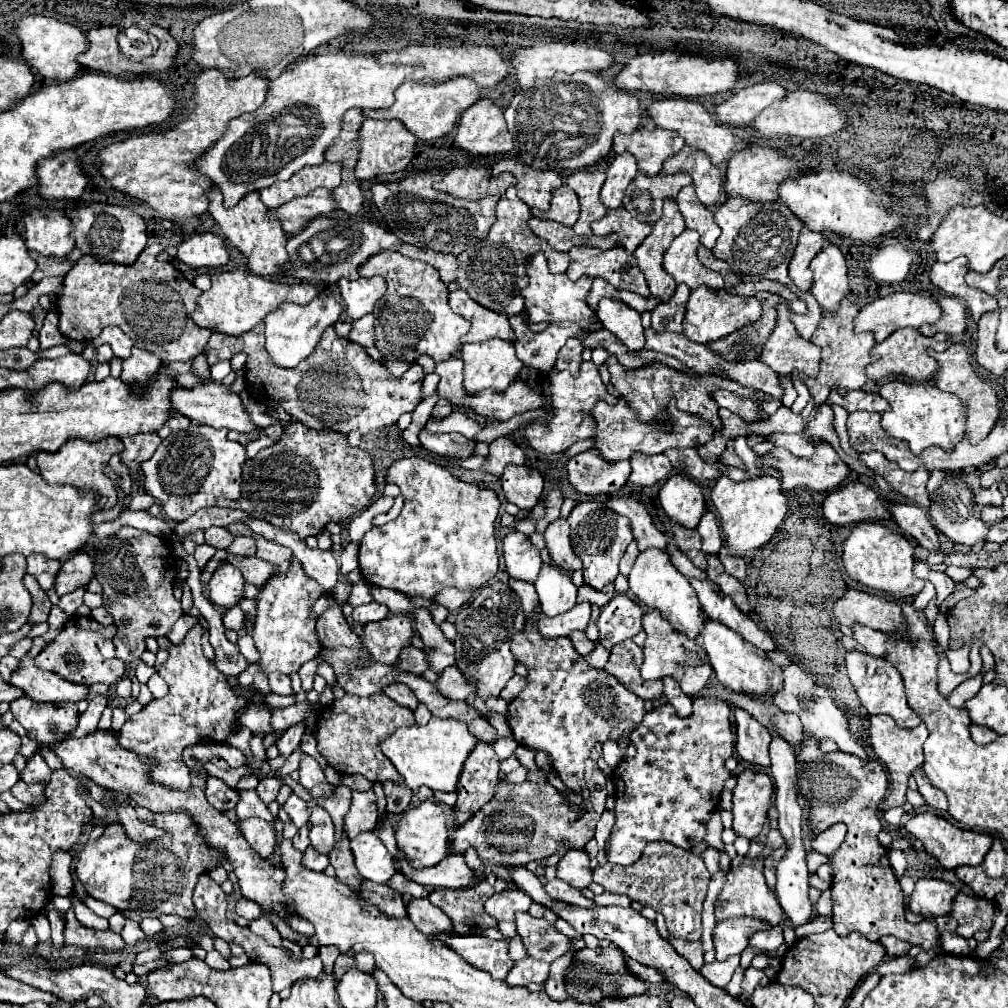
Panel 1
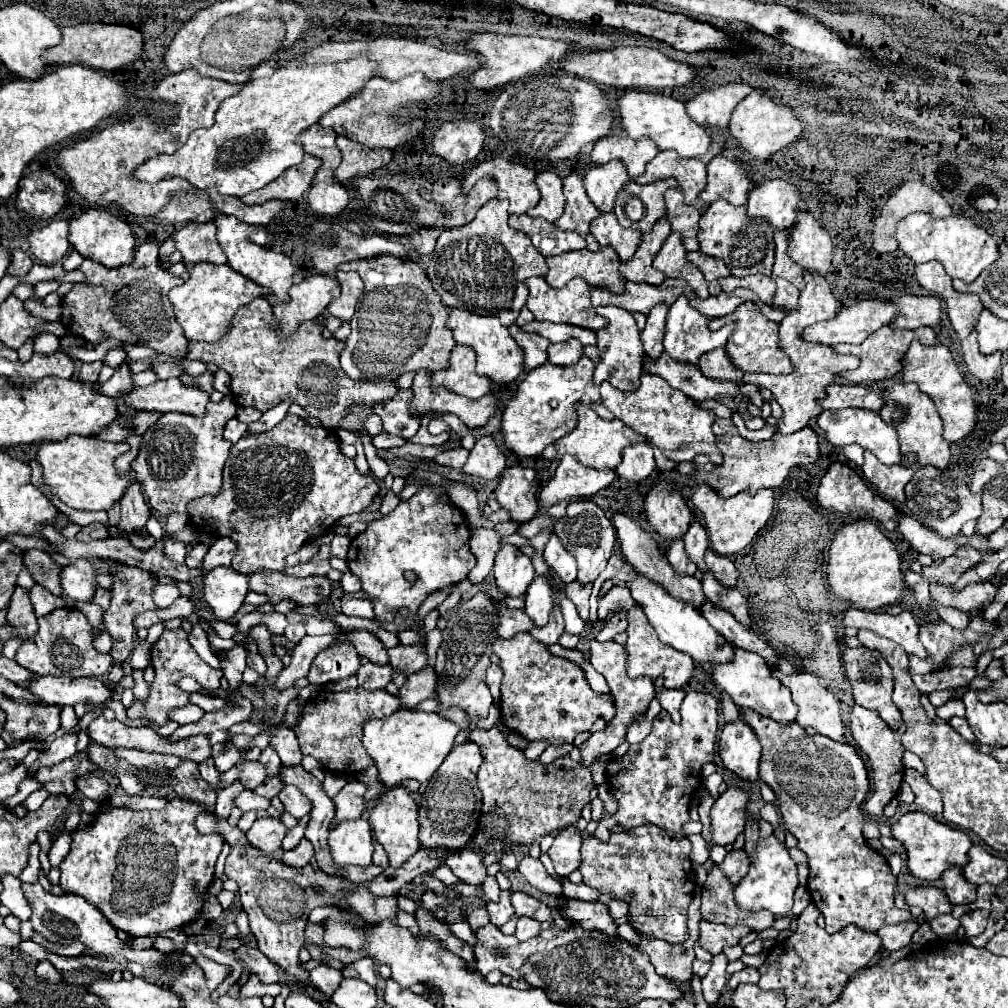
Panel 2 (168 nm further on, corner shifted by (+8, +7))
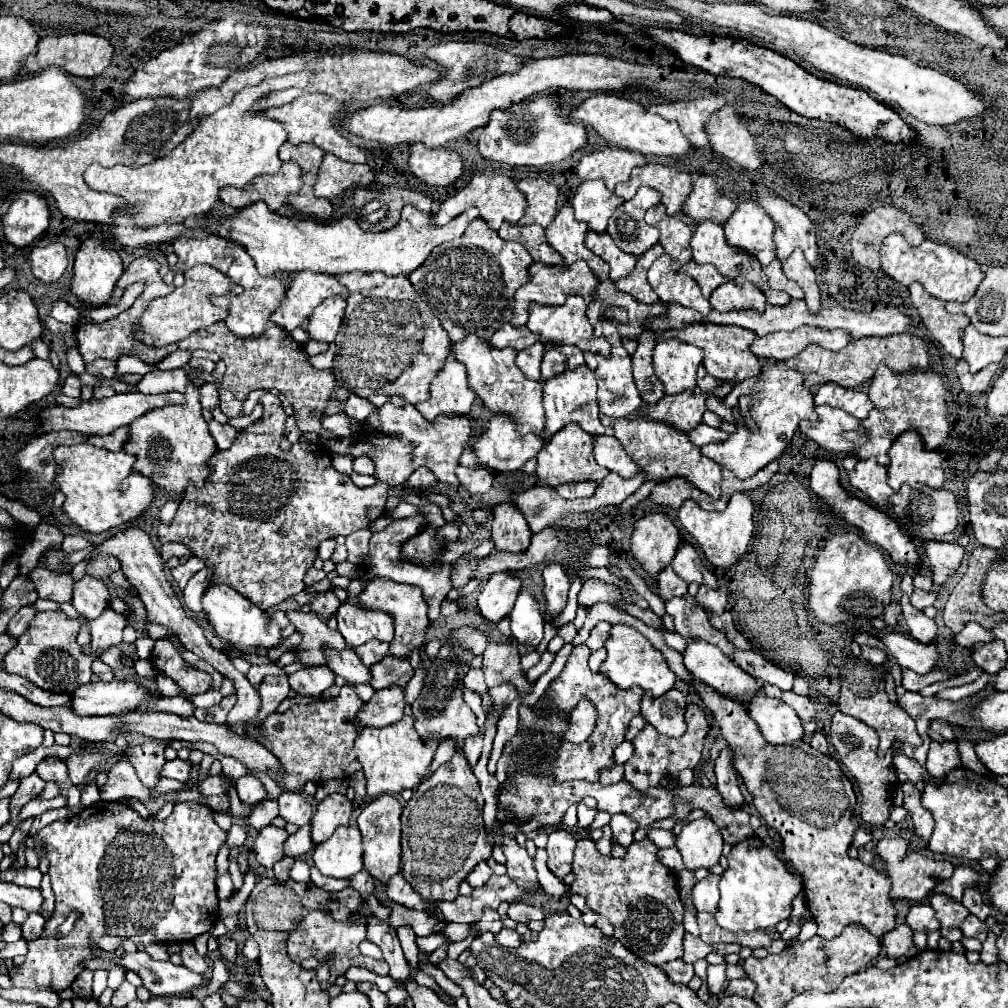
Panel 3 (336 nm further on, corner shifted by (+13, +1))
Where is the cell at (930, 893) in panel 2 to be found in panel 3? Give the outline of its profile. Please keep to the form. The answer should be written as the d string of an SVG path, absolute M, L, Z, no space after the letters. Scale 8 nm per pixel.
M914 904L906 916L906 922L912 930L922 930L922 932L930 932L930 930L938 930L940 922L936 920L936 912L932 910L930 904Z

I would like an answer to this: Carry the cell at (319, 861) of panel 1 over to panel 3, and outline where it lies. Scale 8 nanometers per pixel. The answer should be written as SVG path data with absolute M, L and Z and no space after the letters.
M284 856L282 860L278 860L278 862L274 864L274 868L272 868L272 870L274 870L274 876L276 876L280 882L288 880L294 862L296 862L296 858L292 858L292 856Z

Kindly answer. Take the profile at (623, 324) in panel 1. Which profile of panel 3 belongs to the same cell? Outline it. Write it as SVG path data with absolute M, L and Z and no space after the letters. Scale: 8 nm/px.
M600 320L596 326L594 326L596 334L598 336L606 336L610 346L612 346L612 352L608 356L602 356L602 354L596 354L598 358L598 368L596 368L596 378L598 378L598 406L600 406L600 412L606 414L606 416L614 416L614 418L622 418L622 416L630 416L632 412L636 412L642 404L642 398L634 386L634 376L632 376L632 362L630 362L630 356L628 352L622 348L622 338L618 334L618 326L610 320Z

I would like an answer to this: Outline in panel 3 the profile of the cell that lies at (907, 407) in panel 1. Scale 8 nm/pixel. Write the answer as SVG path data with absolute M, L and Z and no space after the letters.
M908 430L900 434L890 450L890 466L888 466L888 482L898 492L902 484L928 484L932 488L942 488L944 484L944 468L942 456L938 452L926 450L922 436L916 430Z

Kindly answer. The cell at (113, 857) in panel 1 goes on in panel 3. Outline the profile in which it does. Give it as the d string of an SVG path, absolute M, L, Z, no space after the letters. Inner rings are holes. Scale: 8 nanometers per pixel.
M100 802L100 804L94 804L94 806L88 806L84 808L80 814L76 814L74 818L70 820L56 820L52 822L50 826L42 828L36 836L34 836L36 842L44 842L46 848L48 848L48 858L50 858L50 882L52 882L52 890L54 890L54 896L56 896L56 908L54 908L54 914L52 918L46 922L44 926L44 932L38 940L32 940L28 942L28 954L26 954L26 960L24 964L16 970L16 972L10 972L10 978L14 980L14 986L26 986L26 988L54 988L54 990L62 990L62 988L68 988L74 978L82 972L82 962L86 958L92 956L92 950L90 946L96 944L100 946L102 950L108 950L108 952L114 952L126 938L132 938L134 942L142 942L142 944L150 944L150 942L190 942L194 940L196 936L204 934L210 930L210 926L218 920L218 896L216 896L216 854L220 850L220 846L224 844L226 840L226 832L214 822L214 812L208 810L206 806L198 804L198 802L182 802L182 804L174 804L174 812L164 820L164 822L146 822L136 810L132 810L130 806L126 804L120 804L120 802ZM76 910L80 912L80 918L74 926L74 930L68 934L68 936L60 936L58 934L58 926L66 920L66 916Z

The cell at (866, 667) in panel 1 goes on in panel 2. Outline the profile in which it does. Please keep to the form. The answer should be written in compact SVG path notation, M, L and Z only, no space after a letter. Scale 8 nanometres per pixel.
M865 646L847 648L845 654L843 654L843 668L845 668L847 680L851 682L851 690L853 690L855 704L879 712L879 716L889 724L889 728L899 730L903 726L903 720L901 720L899 708L891 700L891 694L893 694L893 674L891 674L891 680L887 680L891 668L885 662L885 658L877 650L871 650L871 648L865 648Z

